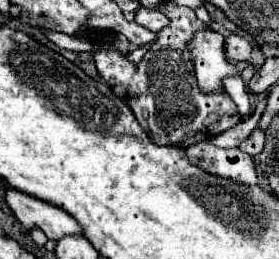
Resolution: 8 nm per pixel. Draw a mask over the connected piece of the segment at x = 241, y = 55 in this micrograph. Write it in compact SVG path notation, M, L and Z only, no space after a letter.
M229 35L225 39L225 47L227 47L227 59L233 61L247 61L253 53L251 43L241 35Z

